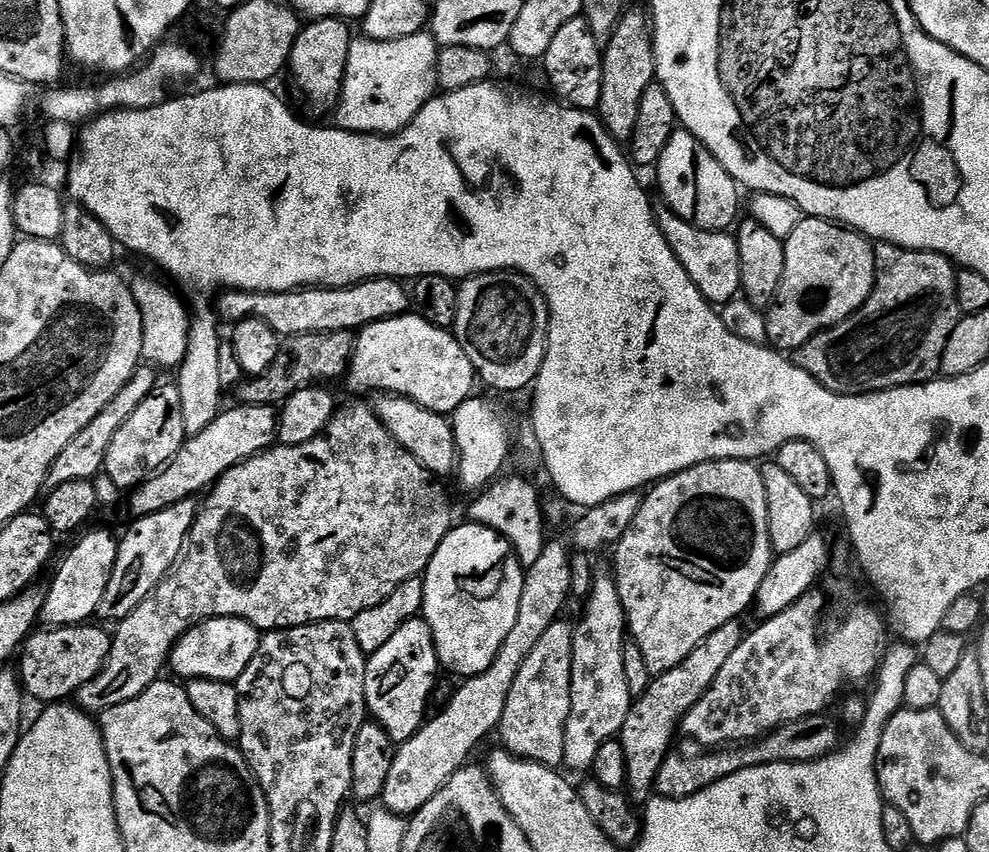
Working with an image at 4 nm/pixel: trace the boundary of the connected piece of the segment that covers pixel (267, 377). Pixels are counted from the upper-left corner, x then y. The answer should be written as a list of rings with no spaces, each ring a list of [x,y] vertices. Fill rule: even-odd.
[[[346,330],[337,332],[311,332],[301,336],[289,336],[281,343],[278,358],[260,376],[249,376],[240,381],[240,387],[235,389],[234,396],[240,404],[254,406],[283,405],[290,394],[300,388],[307,388],[317,382],[332,382],[345,375],[348,363],[352,360],[353,333]]]

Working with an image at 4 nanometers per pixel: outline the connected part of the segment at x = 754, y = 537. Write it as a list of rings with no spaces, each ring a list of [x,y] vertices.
[[[711,460],[687,468],[659,481],[647,495],[641,499],[638,514],[634,517],[634,522],[630,522],[630,530],[626,530],[624,537],[617,540],[614,545],[616,551],[614,579],[624,607],[624,617],[628,620],[627,635],[631,643],[636,644],[638,650],[642,650],[642,658],[646,658],[646,666],[650,666],[652,675],[661,676],[666,670],[678,666],[678,662],[682,662],[682,658],[686,658],[690,650],[694,650],[703,640],[710,638],[710,634],[714,634],[718,626],[726,626],[726,622],[741,619],[745,615],[743,612],[753,607],[758,586],[762,586],[766,570],[770,570],[774,553],[770,542],[770,526],[766,522],[766,486],[762,482],[760,468],[751,460]]]

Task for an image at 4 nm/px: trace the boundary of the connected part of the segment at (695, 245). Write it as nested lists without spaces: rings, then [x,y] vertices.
[[[671,210],[656,212],[656,223],[659,224],[670,250],[682,262],[686,274],[698,286],[698,290],[713,306],[723,306],[741,295],[740,287],[740,259],[735,235],[727,231],[701,232],[690,222],[686,222]]]

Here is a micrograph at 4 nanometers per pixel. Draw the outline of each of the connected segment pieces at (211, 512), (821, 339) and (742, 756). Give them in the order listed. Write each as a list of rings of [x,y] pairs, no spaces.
[[[348,404],[337,407],[332,415],[332,421],[326,426],[318,438],[310,438],[310,442],[302,442],[302,446],[286,446],[277,443],[257,456],[234,465],[220,475],[219,480],[212,485],[210,491],[203,497],[196,513],[196,520],[192,523],[192,529],[188,532],[187,545],[176,565],[168,577],[163,580],[152,593],[143,600],[136,609],[124,620],[115,625],[116,632],[111,633],[112,649],[102,666],[102,670],[86,686],[82,686],[76,693],[74,700],[79,707],[89,714],[99,714],[110,710],[114,706],[122,706],[122,702],[130,702],[138,698],[157,680],[161,679],[160,672],[169,663],[172,655],[172,647],[192,629],[195,624],[201,624],[204,620],[213,620],[215,616],[229,616],[230,618],[242,618],[250,622],[255,628],[261,630],[275,630],[278,628],[297,628],[303,624],[321,624],[324,620],[342,620],[351,622],[362,610],[370,610],[378,606],[378,602],[386,602],[394,590],[402,582],[406,582],[415,576],[423,577],[427,572],[438,546],[446,538],[446,534],[454,527],[452,520],[452,504],[448,501],[448,492],[443,488],[443,483],[434,482],[431,472],[414,458],[400,445],[382,426],[375,411],[364,404]]]
[[[883,242],[877,243],[875,249],[876,281],[870,298],[866,298],[863,306],[850,314],[850,318],[825,332],[814,334],[810,342],[794,353],[794,362],[799,368],[839,396],[868,396],[872,392],[908,388],[911,384],[927,384],[929,380],[937,379],[941,375],[946,342],[950,342],[950,334],[954,334],[954,326],[958,326],[962,315],[956,285],[958,268],[948,257]]]
[[[828,714],[798,718],[798,722],[790,722],[747,746],[729,746],[719,750],[708,750],[700,754],[704,756],[669,754],[664,759],[662,770],[658,770],[654,792],[657,796],[665,796],[671,800],[681,800],[714,786],[714,782],[718,782],[730,774],[738,774],[738,770],[743,768],[766,766],[767,764],[814,762],[837,751],[841,744],[840,728],[828,717]]]

